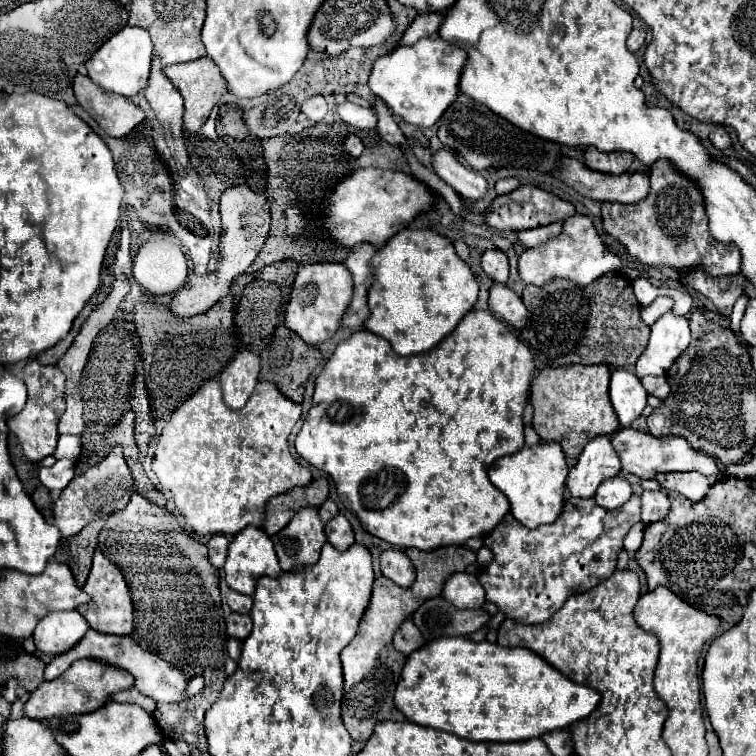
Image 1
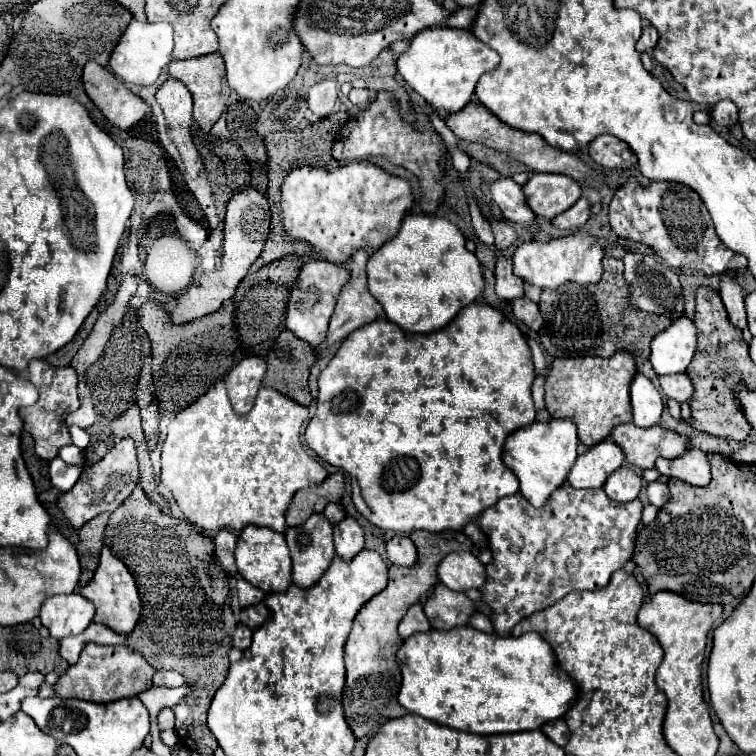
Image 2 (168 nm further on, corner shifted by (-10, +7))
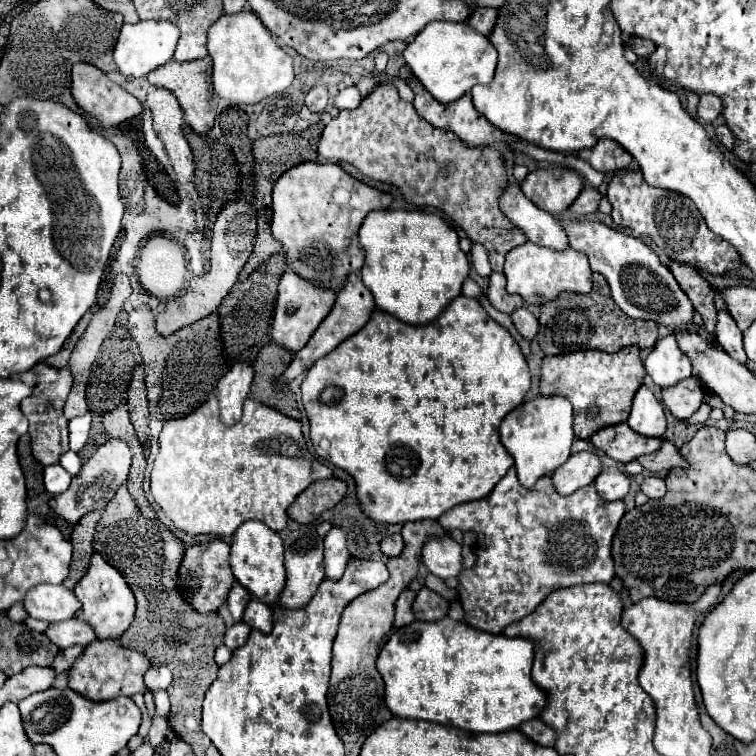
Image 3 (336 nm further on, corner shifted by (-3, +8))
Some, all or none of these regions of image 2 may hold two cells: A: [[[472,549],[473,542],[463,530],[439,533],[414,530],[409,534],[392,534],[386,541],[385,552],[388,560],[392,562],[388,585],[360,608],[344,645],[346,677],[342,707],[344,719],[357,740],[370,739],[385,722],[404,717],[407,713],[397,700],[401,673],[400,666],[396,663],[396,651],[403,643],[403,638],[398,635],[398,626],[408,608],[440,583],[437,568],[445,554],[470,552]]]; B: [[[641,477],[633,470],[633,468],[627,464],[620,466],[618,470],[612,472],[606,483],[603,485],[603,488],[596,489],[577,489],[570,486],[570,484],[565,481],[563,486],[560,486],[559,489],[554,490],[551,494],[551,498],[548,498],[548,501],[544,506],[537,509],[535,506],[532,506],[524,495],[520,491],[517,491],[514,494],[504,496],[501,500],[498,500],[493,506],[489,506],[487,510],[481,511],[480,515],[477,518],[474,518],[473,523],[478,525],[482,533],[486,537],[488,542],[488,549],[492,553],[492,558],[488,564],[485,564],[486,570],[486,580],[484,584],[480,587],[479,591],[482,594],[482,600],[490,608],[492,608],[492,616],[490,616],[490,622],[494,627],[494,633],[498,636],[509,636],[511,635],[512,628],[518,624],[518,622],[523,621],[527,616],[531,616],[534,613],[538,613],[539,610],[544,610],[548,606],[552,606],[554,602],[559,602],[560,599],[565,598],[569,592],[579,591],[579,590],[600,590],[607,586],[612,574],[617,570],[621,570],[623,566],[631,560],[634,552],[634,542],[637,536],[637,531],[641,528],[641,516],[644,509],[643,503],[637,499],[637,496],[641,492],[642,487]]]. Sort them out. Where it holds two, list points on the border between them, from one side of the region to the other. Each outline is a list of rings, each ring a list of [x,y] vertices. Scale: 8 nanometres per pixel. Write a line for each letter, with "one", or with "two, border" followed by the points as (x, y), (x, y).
A: two, border (408, 534), (415, 547), (415, 562), (407, 566), (392, 565)
B: two, border (603, 488), (605, 493), (616, 501), (627, 502), (634, 498), (636, 499)

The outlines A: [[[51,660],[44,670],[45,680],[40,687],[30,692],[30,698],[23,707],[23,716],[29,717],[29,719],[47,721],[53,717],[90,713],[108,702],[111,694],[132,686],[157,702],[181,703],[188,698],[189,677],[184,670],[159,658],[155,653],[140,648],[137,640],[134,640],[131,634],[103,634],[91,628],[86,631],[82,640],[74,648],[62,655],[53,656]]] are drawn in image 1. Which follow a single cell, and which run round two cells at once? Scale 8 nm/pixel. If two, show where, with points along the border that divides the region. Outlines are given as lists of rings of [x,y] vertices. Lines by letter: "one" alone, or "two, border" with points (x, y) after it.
A: two, border (45, 680), (55, 679), (75, 660), (90, 658), (126, 670), (133, 679), (133, 685)

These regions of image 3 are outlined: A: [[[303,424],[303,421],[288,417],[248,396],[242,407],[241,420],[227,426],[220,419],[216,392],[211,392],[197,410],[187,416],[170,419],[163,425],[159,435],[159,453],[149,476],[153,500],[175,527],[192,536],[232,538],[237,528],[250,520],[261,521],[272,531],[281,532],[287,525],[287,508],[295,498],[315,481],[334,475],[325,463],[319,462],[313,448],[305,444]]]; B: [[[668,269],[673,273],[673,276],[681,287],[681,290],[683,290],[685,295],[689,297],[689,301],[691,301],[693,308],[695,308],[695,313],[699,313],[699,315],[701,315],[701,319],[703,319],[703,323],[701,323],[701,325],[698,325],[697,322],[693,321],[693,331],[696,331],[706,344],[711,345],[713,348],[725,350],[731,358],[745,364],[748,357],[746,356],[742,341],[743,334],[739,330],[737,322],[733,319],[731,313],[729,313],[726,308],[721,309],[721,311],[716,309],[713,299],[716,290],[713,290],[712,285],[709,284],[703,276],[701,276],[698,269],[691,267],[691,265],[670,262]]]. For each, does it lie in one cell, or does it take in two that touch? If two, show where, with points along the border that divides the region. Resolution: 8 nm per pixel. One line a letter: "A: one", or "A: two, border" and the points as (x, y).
A: one
B: two, border (718, 311), (714, 335), (722, 348)

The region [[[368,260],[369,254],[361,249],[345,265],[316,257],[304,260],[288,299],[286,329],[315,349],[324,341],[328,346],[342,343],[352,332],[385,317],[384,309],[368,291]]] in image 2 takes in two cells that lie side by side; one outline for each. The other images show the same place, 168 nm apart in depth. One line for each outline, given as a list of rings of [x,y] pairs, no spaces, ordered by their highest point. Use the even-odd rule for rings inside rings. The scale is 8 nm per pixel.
[[[357,250],[355,254],[349,258],[349,261],[345,263],[346,269],[349,271],[348,282],[343,286],[340,295],[338,295],[338,301],[336,301],[336,307],[330,318],[329,327],[326,333],[325,342],[328,346],[334,346],[335,344],[342,343],[349,334],[359,330],[364,325],[374,322],[380,318],[385,317],[385,312],[382,306],[378,303],[378,300],[370,294],[368,291],[367,283],[367,263],[369,260],[369,254],[364,250]]]
[[[319,258],[304,260],[298,279],[294,282],[287,303],[286,329],[296,338],[309,342],[310,347],[317,348],[326,339],[330,318],[336,307],[338,295],[349,279],[345,265],[333,264]]]

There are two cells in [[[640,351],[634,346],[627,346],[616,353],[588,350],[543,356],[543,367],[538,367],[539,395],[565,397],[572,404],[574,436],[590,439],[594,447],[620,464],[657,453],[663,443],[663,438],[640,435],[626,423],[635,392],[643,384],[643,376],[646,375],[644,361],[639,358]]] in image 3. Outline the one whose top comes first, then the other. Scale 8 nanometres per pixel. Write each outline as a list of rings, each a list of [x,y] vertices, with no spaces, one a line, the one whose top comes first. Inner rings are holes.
[[[627,346],[616,353],[588,350],[543,356],[543,367],[538,367],[539,395],[565,397],[572,404],[574,436],[588,440],[603,427],[627,421],[635,392],[646,375],[644,361],[639,358],[640,351]]]
[[[622,422],[599,429],[591,436],[590,442],[611,459],[625,464],[643,455],[657,453],[663,438],[645,437],[633,431],[628,423]]]

